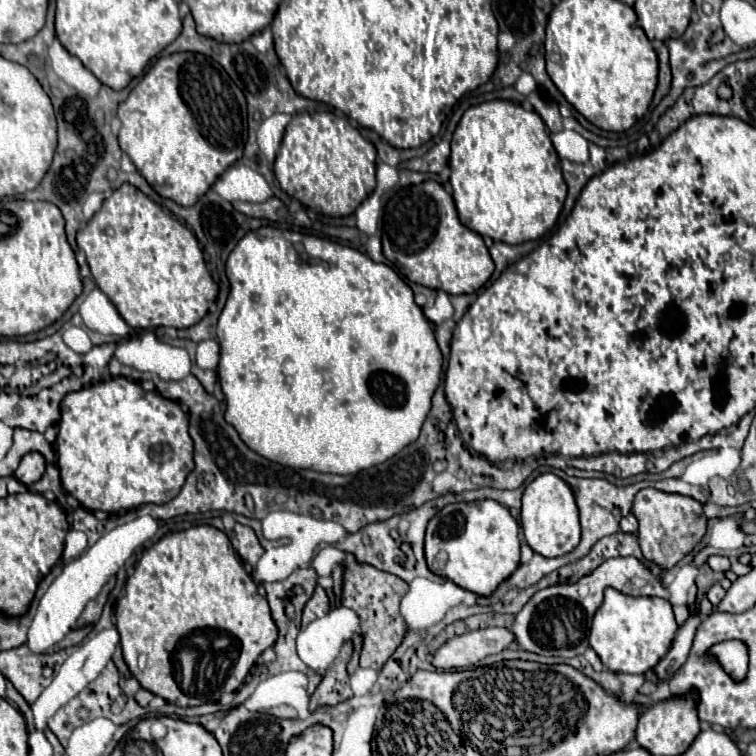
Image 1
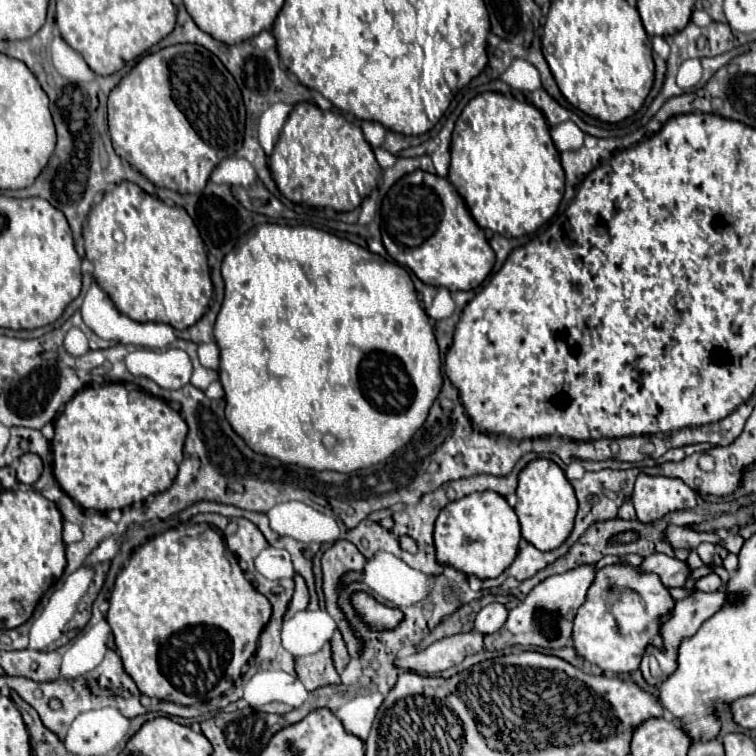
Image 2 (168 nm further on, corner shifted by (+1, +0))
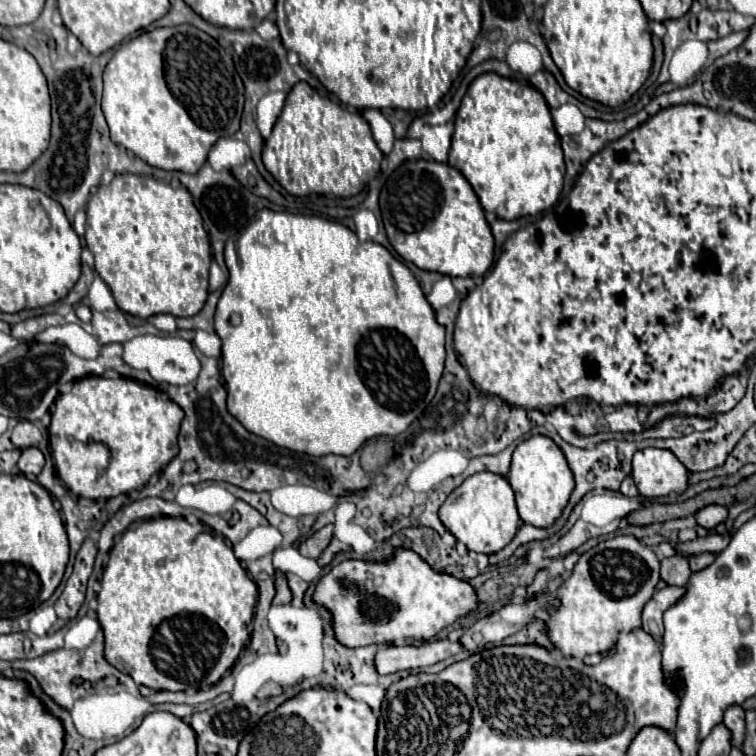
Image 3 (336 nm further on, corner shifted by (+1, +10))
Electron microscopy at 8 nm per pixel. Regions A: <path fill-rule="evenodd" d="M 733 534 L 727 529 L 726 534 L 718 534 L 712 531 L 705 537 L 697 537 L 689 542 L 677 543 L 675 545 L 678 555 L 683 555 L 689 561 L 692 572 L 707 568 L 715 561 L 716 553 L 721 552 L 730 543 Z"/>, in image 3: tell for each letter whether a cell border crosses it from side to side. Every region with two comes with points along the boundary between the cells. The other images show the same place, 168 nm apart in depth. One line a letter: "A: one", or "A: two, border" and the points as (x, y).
A: two, border (715, 554), (710, 551), (702, 551), (694, 552), (686, 557)

